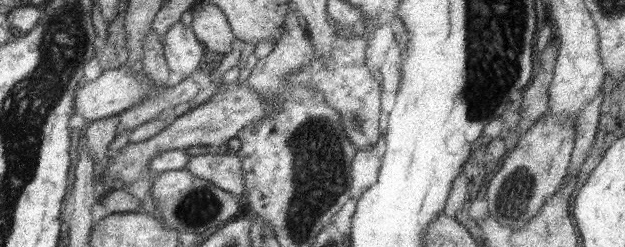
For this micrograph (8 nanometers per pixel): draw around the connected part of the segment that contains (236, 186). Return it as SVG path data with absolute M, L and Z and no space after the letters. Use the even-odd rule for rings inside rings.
M224 150L216 154L207 152L203 155L192 153L187 163L187 171L193 176L203 178L216 188L229 192L239 198L244 197L243 162L239 156L231 151Z

